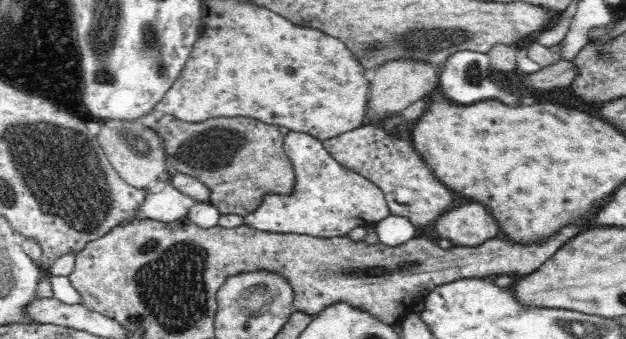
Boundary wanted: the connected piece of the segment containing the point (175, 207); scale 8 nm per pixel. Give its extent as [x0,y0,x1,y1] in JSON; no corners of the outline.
[117,183,197,226]

